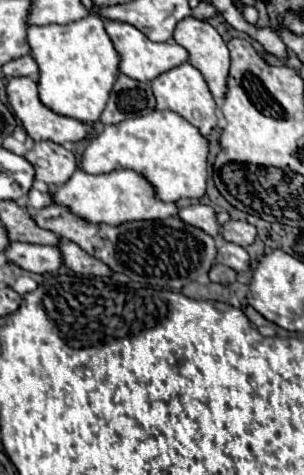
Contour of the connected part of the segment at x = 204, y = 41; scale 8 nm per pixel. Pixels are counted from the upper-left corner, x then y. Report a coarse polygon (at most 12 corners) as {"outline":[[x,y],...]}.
{"outline":[[188,16],[174,40],[210,94],[226,94],[230,56],[208,22]]}

